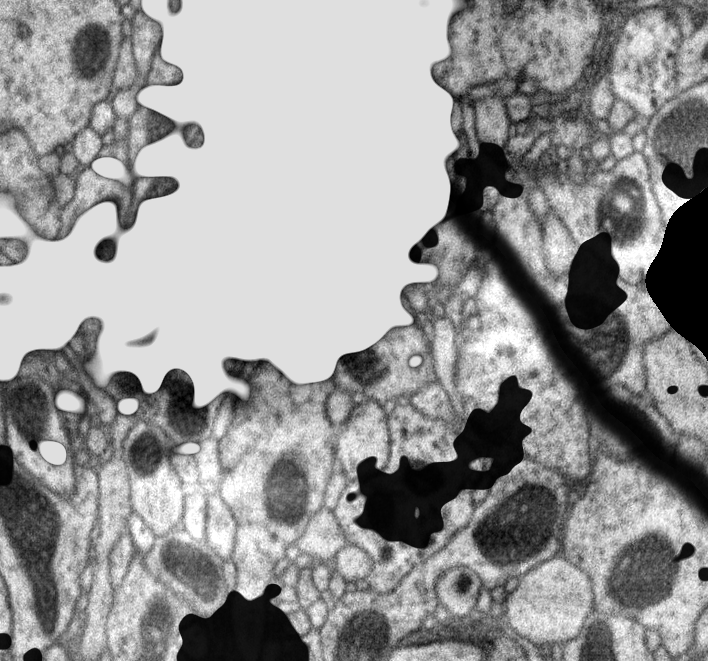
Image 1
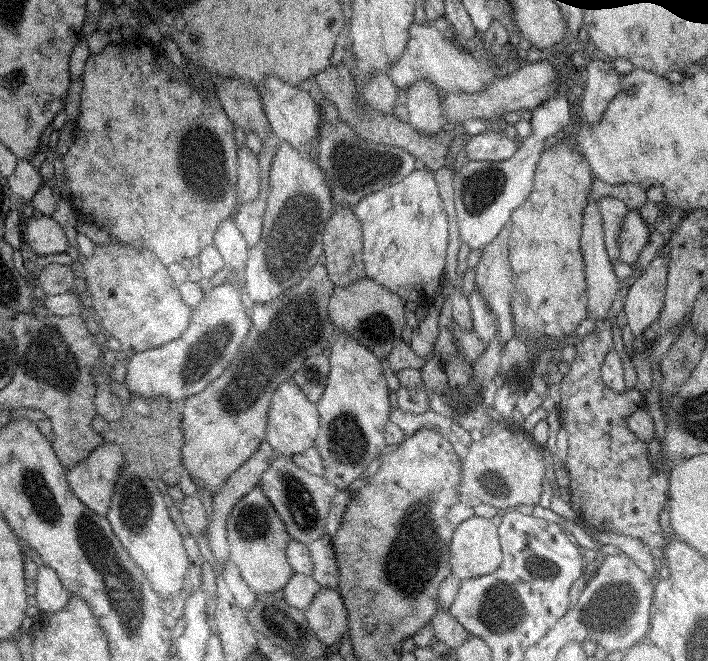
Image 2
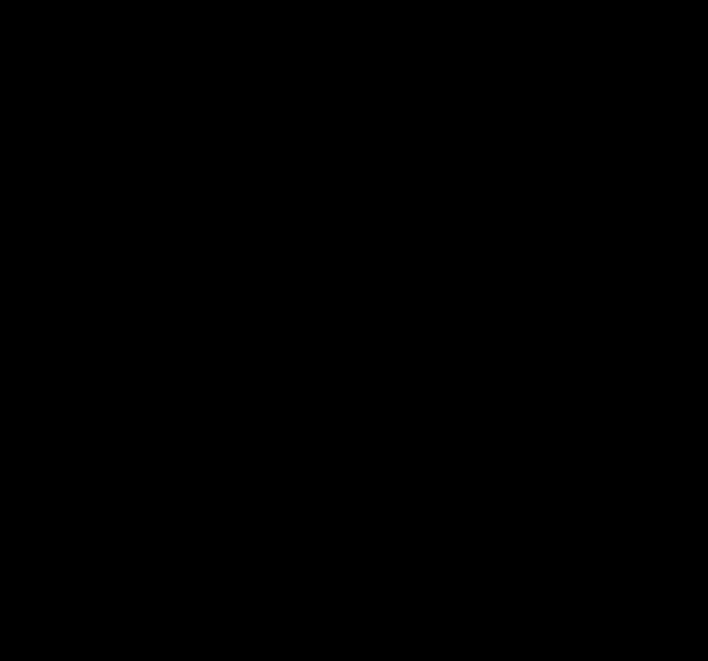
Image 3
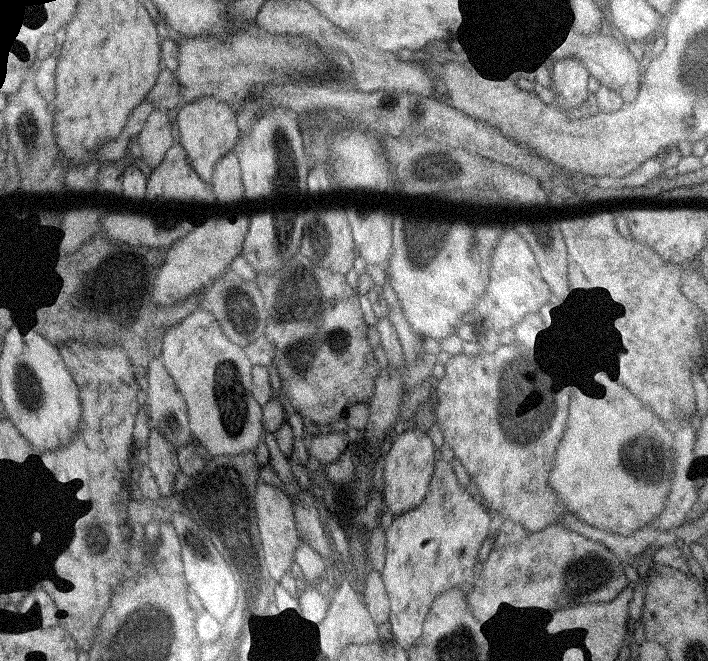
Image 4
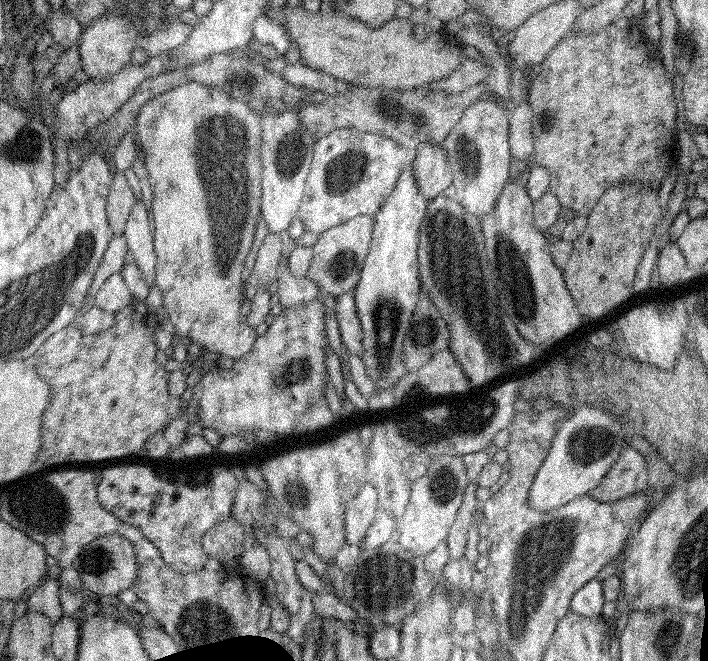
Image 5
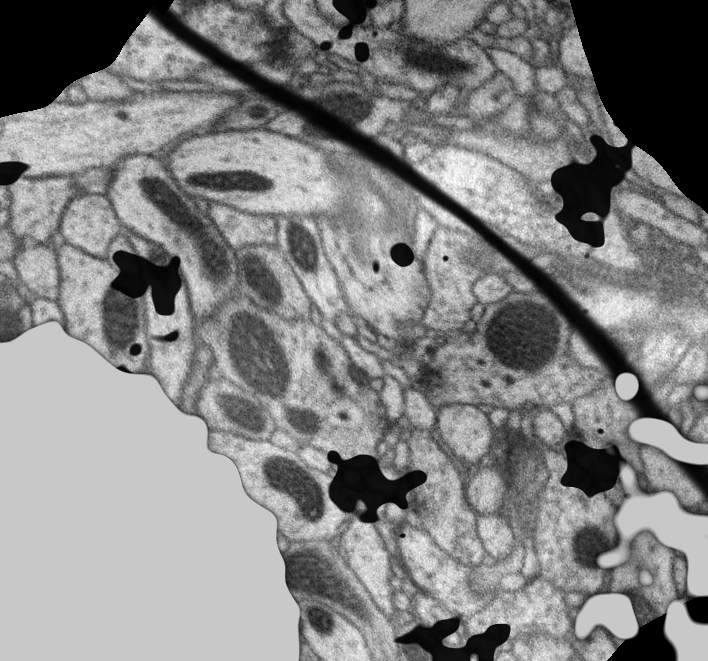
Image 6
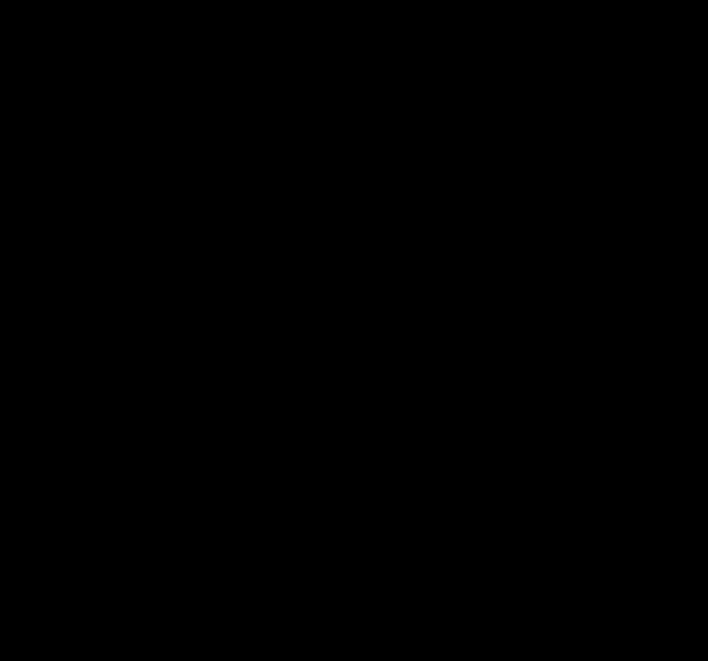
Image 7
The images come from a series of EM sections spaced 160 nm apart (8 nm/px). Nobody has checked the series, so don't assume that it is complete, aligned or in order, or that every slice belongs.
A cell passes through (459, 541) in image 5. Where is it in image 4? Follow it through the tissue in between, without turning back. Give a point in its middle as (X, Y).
(163, 461)

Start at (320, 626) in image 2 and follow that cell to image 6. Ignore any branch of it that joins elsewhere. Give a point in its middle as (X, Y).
(364, 552)

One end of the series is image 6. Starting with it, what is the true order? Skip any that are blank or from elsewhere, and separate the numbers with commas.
6, 4, 5, 1, 2

